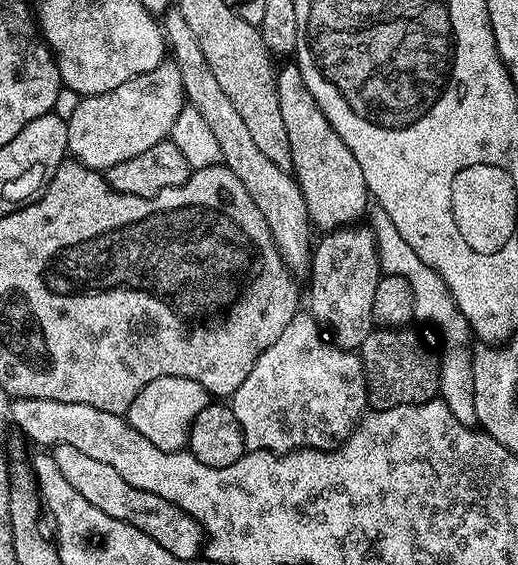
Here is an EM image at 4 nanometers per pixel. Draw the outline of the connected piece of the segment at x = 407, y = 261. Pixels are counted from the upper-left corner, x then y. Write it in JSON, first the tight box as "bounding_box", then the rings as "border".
{"bounding_box":[369,206,476,426],"border":[[[375,206],[370,209],[369,227],[375,233],[375,250],[379,253],[379,266],[386,275],[400,276],[409,282],[409,290],[413,290],[413,310],[415,320],[424,320],[427,324],[432,324],[439,331],[439,336],[443,339],[443,353],[438,353],[439,362],[439,390],[438,395],[445,402],[445,406],[457,418],[457,422],[468,426],[476,423],[475,418],[475,395],[473,394],[473,370],[471,369],[472,349],[467,349],[467,336],[469,329],[465,314],[453,302],[453,294],[445,286],[445,282],[439,277],[439,273],[434,272],[422,258],[397,234],[397,226],[385,214],[385,210]]]}

